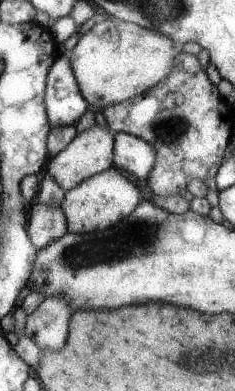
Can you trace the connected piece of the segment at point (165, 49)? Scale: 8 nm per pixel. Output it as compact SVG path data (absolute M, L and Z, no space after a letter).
M108 18L95 24L89 32L83 32L68 58L87 104L91 104L94 110L102 111L106 106L141 96L155 84L165 80L171 68L175 68L175 56L182 51L182 48L183 45L175 44L175 40L171 40L171 36L167 34L143 28L135 23Z

